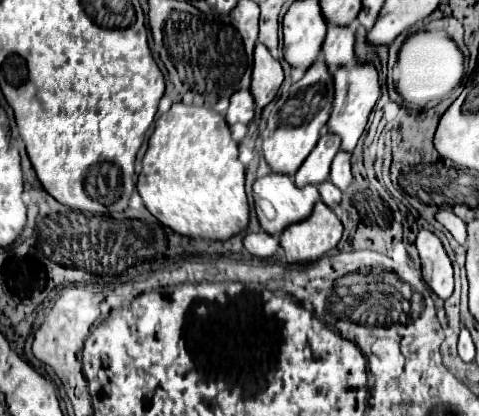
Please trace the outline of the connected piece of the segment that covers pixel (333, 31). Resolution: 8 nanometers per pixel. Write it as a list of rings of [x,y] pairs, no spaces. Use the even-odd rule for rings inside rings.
[[[329,25],[327,37],[323,41],[323,57],[327,67],[343,67],[353,63],[353,43],[355,43],[355,33],[351,27],[337,27]]]

